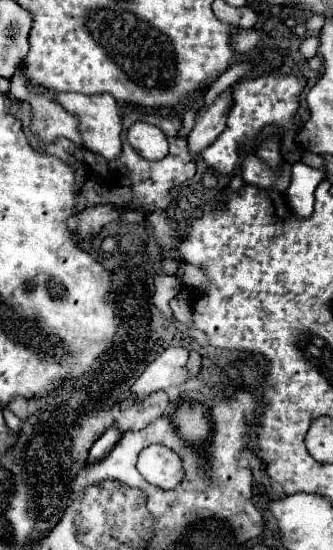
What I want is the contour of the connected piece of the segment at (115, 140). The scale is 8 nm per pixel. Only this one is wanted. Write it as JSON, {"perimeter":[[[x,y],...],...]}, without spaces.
{"perimeter":[[[63,93],[57,97],[57,101],[73,115],[79,117],[81,121],[81,133],[83,133],[83,143],[91,153],[101,155],[107,161],[113,161],[121,155],[123,145],[121,145],[121,131],[123,131],[123,123],[121,123],[121,113],[119,107],[115,103],[115,99],[111,95],[93,95],[93,97],[85,97],[81,93]]]}

